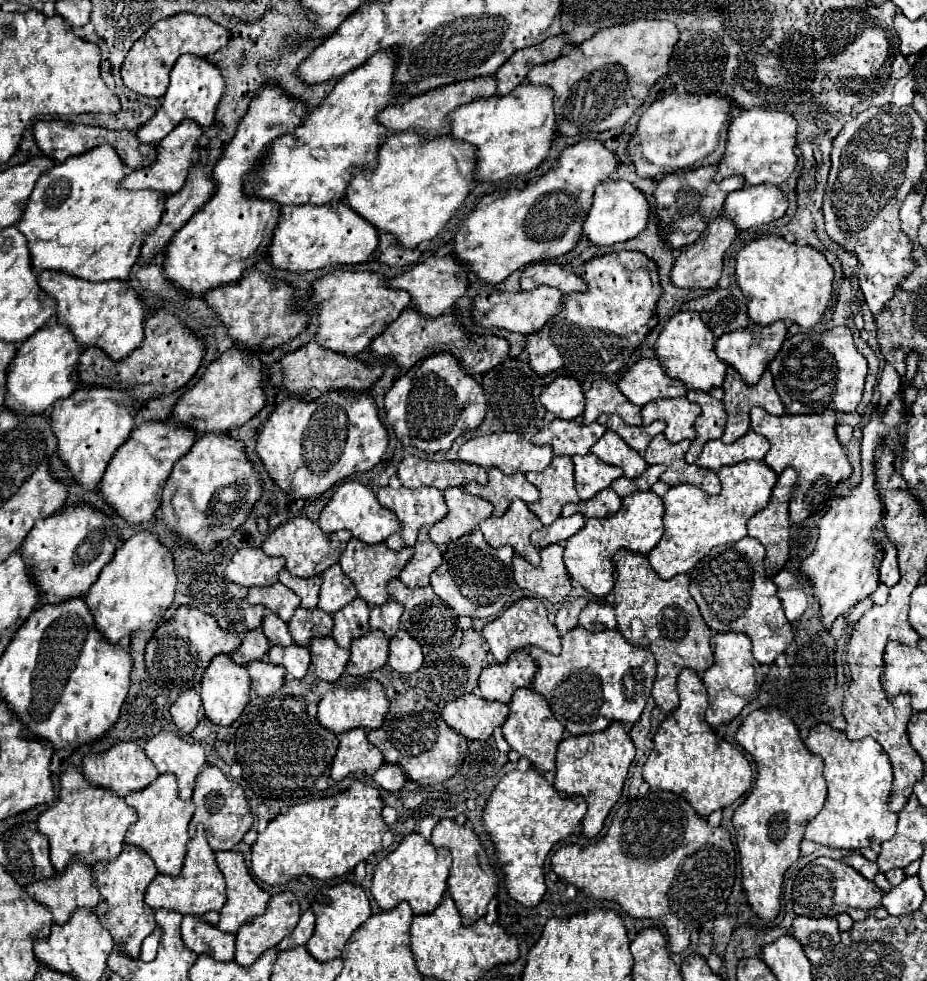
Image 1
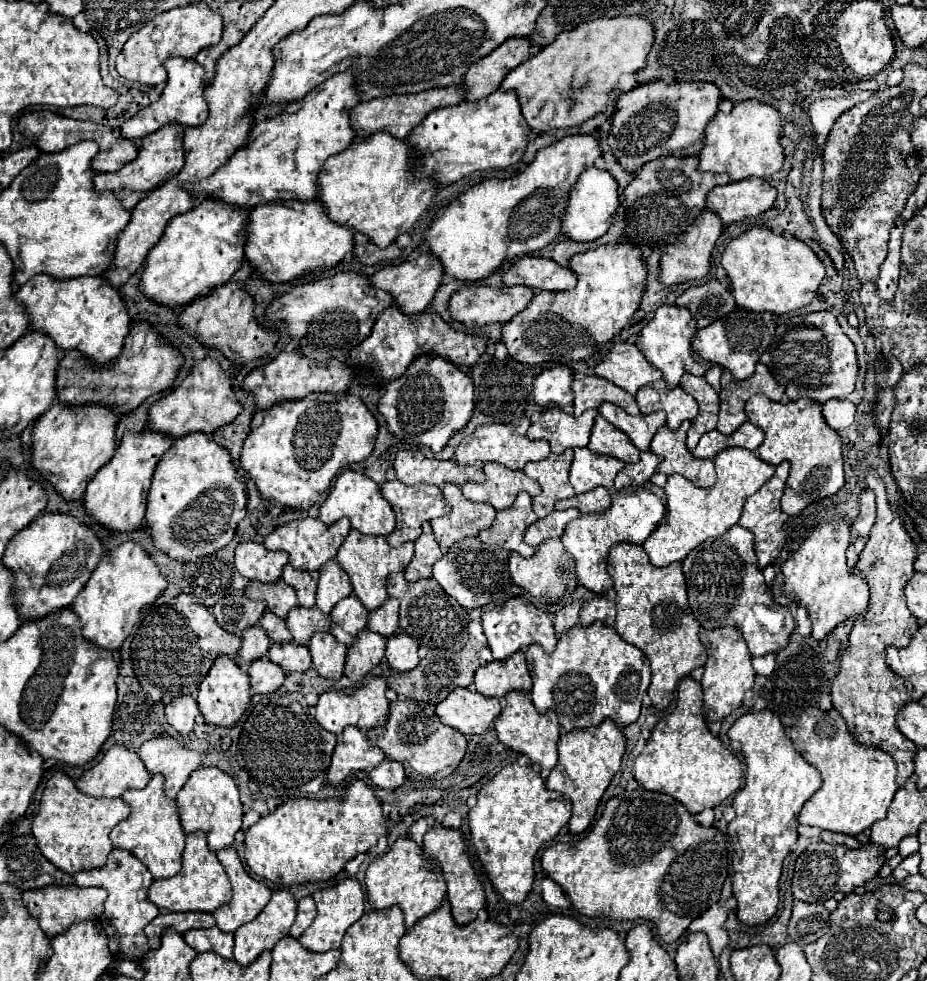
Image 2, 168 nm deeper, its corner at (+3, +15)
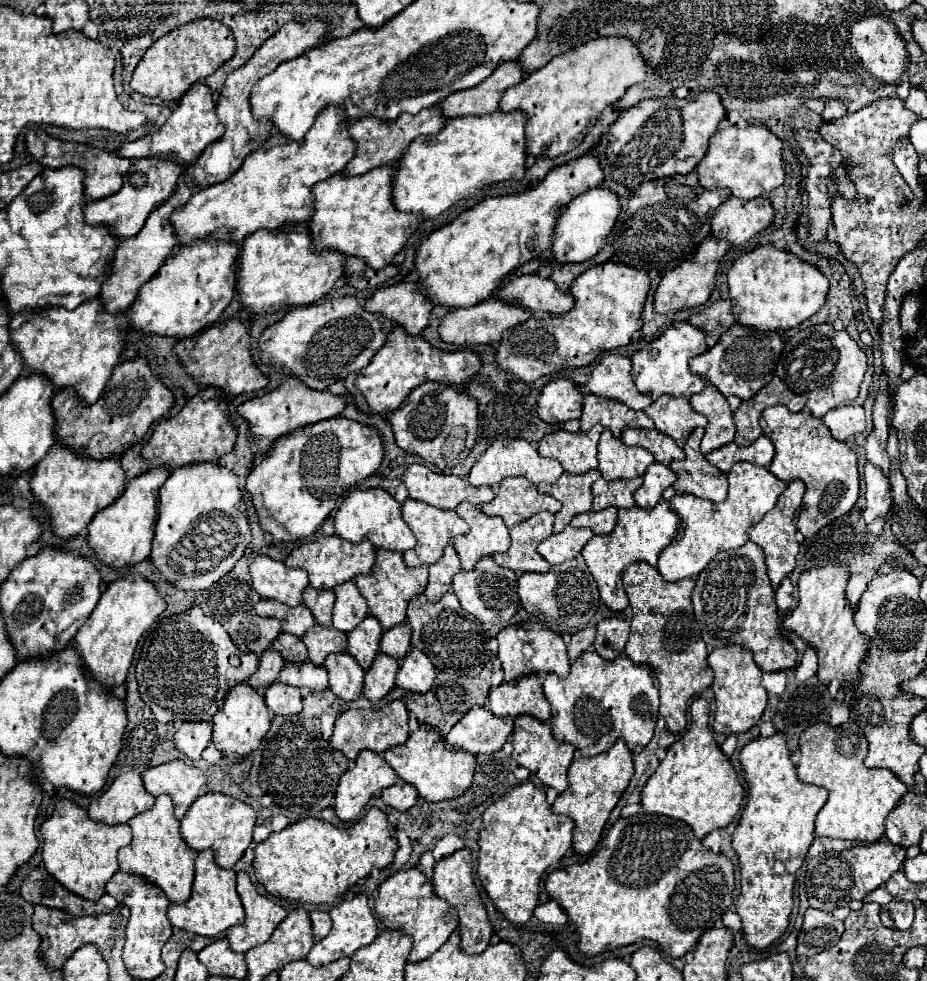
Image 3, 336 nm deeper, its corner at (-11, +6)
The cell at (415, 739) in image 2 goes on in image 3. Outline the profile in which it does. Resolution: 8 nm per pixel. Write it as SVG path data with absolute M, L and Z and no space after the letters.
M419 725L417 731L409 733L409 739L403 745L395 745L383 753L385 761L395 769L395 773L417 787L419 797L425 801L443 801L463 795L475 773L475 755L463 749L451 749L441 733L435 733L429 725Z

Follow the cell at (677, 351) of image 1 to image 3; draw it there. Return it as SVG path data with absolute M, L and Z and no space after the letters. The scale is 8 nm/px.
M687 321L671 323L657 339L647 343L643 349L639 349L631 357L631 363L633 363L631 373L633 373L637 389L641 393L649 393L655 399L659 395L689 399L693 393L703 391L703 387L707 385L705 377L693 375L691 369L689 369L689 359L697 357L697 355L701 355L705 351L707 351L707 343L705 343L705 333L701 329L695 329Z

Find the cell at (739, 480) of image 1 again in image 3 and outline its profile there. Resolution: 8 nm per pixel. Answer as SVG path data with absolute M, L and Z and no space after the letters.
M735 463L729 471L729 495L723 503L711 503L695 495L677 493L671 499L671 507L679 515L679 529L671 545L659 553L657 569L667 581L679 581L695 577L719 551L729 551L749 541L747 529L763 519L773 509L779 495L787 489L787 483L769 473L769 469L755 463Z

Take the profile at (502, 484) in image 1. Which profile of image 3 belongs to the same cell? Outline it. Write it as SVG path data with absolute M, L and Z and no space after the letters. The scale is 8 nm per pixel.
M523 477L503 479L495 499L481 505L481 511L485 515L489 517L499 515L507 527L513 527L515 523L521 523L539 511L557 513L559 509L561 509L559 501L555 501L547 493L539 493L539 489Z

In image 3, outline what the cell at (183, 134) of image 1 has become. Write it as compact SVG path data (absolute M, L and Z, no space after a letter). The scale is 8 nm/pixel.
M145 157L145 159L137 159L119 193L113 193L109 197L97 199L97 201L89 201L85 207L85 221L87 223L105 223L109 225L117 237L131 237L137 235L147 219L147 215L157 209L163 201L167 201L175 187L177 187L177 179L179 175L185 171L183 165L171 161L171 159L161 159L161 157Z

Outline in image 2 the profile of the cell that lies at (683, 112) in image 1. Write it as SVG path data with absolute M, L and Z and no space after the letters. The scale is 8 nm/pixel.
M649 82L621 94L607 138L615 160L627 172L637 172L643 164L663 156L697 156L705 142L705 126L717 114L719 100L719 90L711 82Z

